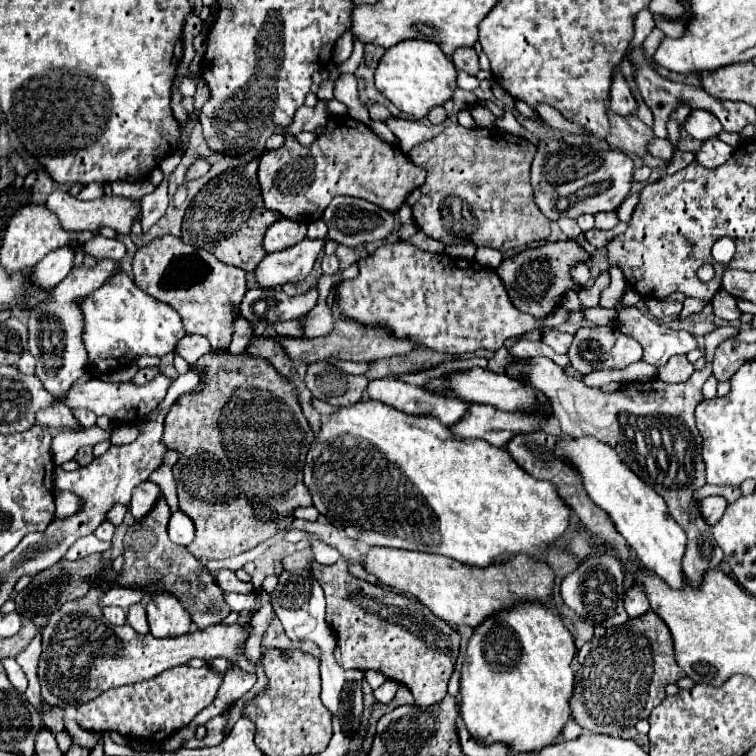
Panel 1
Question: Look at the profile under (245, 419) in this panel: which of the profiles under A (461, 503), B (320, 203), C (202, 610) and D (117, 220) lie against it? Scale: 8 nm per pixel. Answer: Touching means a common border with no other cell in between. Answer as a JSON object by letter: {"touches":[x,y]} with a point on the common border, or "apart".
{"A":{"touches":[302,471]},"B":"apart","C":{"touches":[194,556]},"D":"apart"}

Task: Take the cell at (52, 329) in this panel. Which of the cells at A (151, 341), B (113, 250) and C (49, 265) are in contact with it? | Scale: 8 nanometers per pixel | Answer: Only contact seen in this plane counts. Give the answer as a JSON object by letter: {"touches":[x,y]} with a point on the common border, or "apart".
{"A":{"touches":[82,317]},"B":{"touches":[108,258]},"C":{"touches":[63,279]}}

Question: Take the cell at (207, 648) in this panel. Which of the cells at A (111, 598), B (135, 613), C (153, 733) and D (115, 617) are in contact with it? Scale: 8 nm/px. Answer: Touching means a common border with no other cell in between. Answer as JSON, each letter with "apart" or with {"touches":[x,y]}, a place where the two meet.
{"A":{"touches":[100,599]},"B":{"touches":[135,629]},"C":{"touches":[132,684]},"D":{"touches":[109,621]}}

